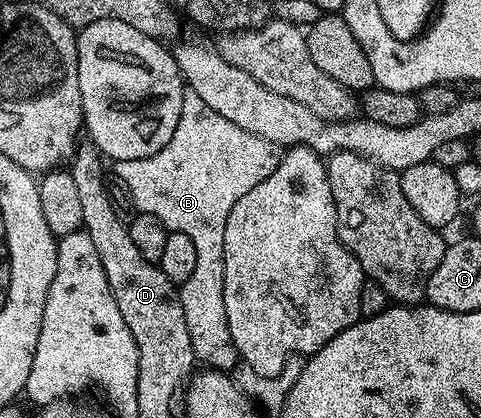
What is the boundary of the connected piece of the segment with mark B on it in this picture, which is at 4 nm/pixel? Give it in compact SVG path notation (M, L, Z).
M185 90L182 101L182 113L174 129L174 137L158 153L152 155L152 163L144 163L144 191L148 191L148 215L154 217L168 231L181 231L190 237L198 253L198 265L194 273L179 288L180 304L186 317L188 332L192 338L192 349L197 356L207 353L213 358L209 366L214 369L232 369L238 362L236 347L232 344L230 329L226 321L224 304L224 234L226 217L242 193L250 193L254 185L266 181L270 173L280 164L280 155L276 144L252 132L243 131L233 121L222 117L210 109L196 93Z

